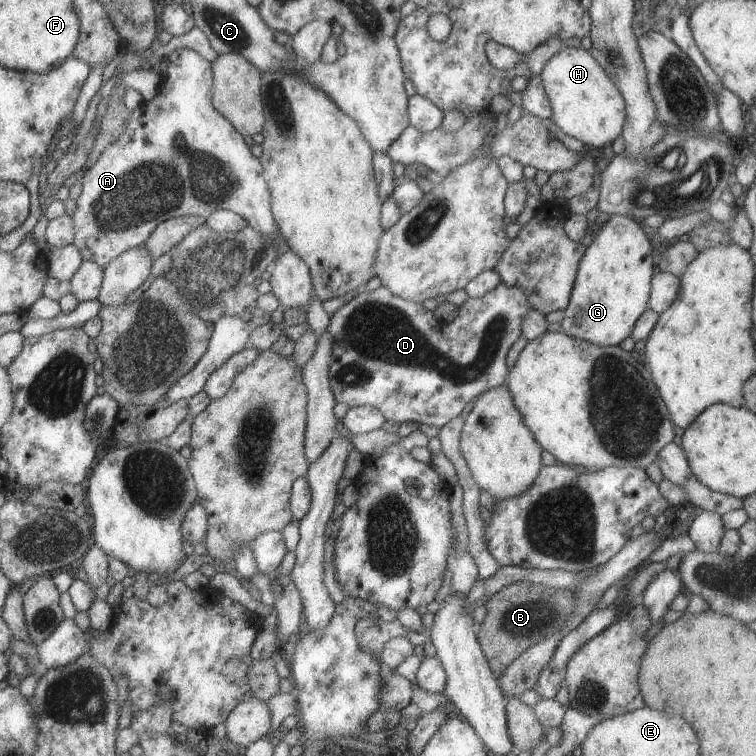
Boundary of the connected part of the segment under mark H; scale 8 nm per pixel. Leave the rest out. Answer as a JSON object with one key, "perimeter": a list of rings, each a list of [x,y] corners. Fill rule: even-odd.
{"perimeter":[[[563,46],[544,65],[540,72],[552,113],[550,119],[566,134],[582,142],[585,149],[601,148],[619,136],[625,120],[625,103],[617,87],[591,56],[590,51]]]}

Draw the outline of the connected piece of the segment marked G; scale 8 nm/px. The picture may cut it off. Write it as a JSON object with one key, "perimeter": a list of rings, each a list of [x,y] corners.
{"perimeter":[[[609,215],[578,262],[561,332],[603,346],[617,345],[627,338],[649,300],[650,280],[656,270],[651,259],[654,243],[647,240],[635,219]]]}

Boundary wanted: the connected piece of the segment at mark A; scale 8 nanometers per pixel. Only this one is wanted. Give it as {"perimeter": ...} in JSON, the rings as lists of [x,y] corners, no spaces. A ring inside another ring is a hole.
{"perimeter":[[[179,47],[173,49],[167,56],[167,67],[165,73],[162,75],[162,83],[159,87],[157,96],[154,96],[151,100],[142,101],[142,104],[137,108],[130,111],[130,117],[126,122],[125,128],[122,133],[113,141],[107,148],[98,156],[98,159],[83,172],[81,181],[82,189],[80,195],[75,199],[76,208],[72,214],[73,223],[73,242],[72,245],[77,248],[83,261],[91,261],[98,264],[104,269],[112,258],[115,258],[118,254],[129,250],[130,248],[142,245],[144,240],[149,236],[150,232],[161,221],[175,218],[186,217],[195,215],[197,217],[203,217],[206,219],[213,211],[219,209],[227,209],[233,211],[235,214],[241,216],[248,222],[248,226],[251,227],[256,233],[268,239],[274,245],[274,252],[276,258],[281,253],[284,253],[288,248],[287,243],[281,236],[278,226],[274,221],[272,212],[270,211],[270,192],[264,177],[264,170],[262,169],[260,159],[255,158],[249,151],[249,147],[243,143],[243,137],[231,126],[228,120],[225,120],[211,104],[211,89],[212,89],[212,70],[210,62],[205,60],[202,56],[199,56],[197,52],[189,49],[188,47]]]}

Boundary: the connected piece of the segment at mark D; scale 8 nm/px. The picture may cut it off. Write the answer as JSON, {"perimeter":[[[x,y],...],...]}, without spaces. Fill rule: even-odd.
{"perimeter":[[[503,282],[497,283],[491,290],[480,297],[467,297],[467,300],[461,306],[458,306],[458,315],[449,323],[440,318],[435,318],[431,311],[426,310],[419,303],[414,303],[401,297],[395,296],[387,287],[379,287],[373,291],[362,289],[351,298],[347,303],[340,306],[331,314],[326,328],[326,333],[331,339],[330,359],[328,364],[328,383],[332,390],[335,402],[345,404],[347,408],[369,405],[375,407],[382,415],[384,420],[392,420],[401,424],[402,422],[418,422],[419,424],[428,424],[441,428],[445,422],[461,414],[465,404],[476,399],[487,389],[505,385],[508,376],[508,369],[505,365],[505,355],[511,348],[511,344],[522,336],[520,324],[522,318],[533,310],[526,292],[521,287],[507,286]]]}

